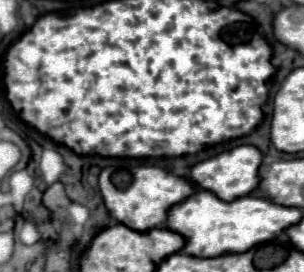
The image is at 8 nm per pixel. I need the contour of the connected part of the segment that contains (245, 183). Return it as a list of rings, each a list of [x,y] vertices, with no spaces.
[[[240,145],[240,147],[234,147],[230,151],[224,151],[216,157],[212,157],[212,159],[206,159],[206,161],[194,165],[192,171],[190,171],[190,181],[196,183],[202,189],[216,193],[222,201],[234,201],[234,199],[246,197],[246,195],[250,195],[252,191],[258,189],[260,163],[262,163],[262,153],[260,153],[258,147]]]

